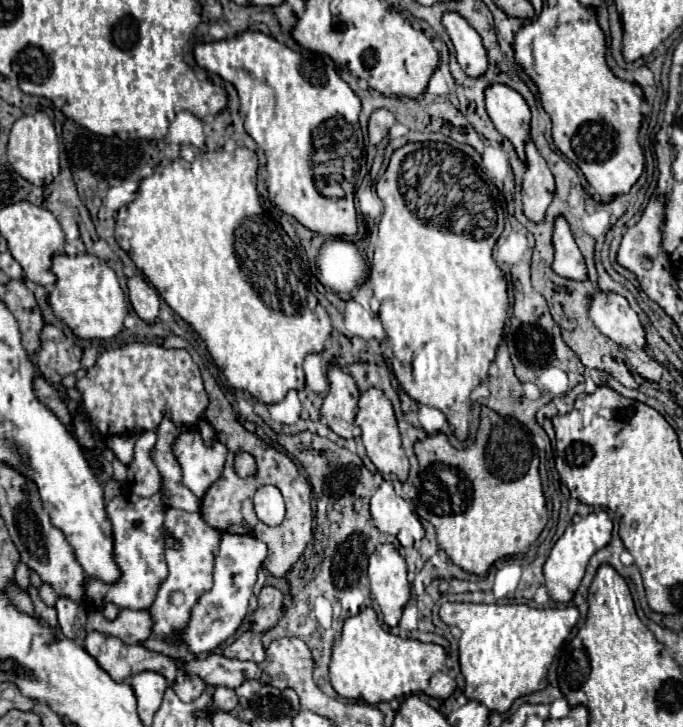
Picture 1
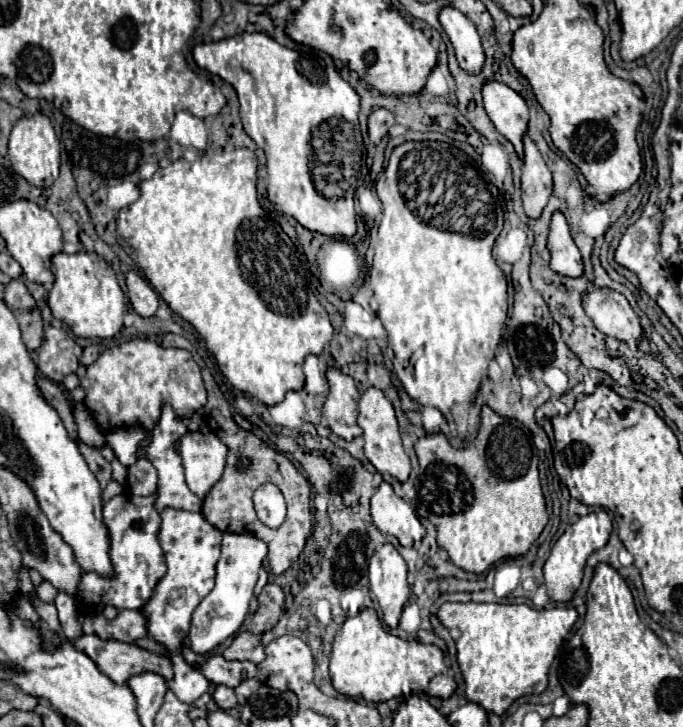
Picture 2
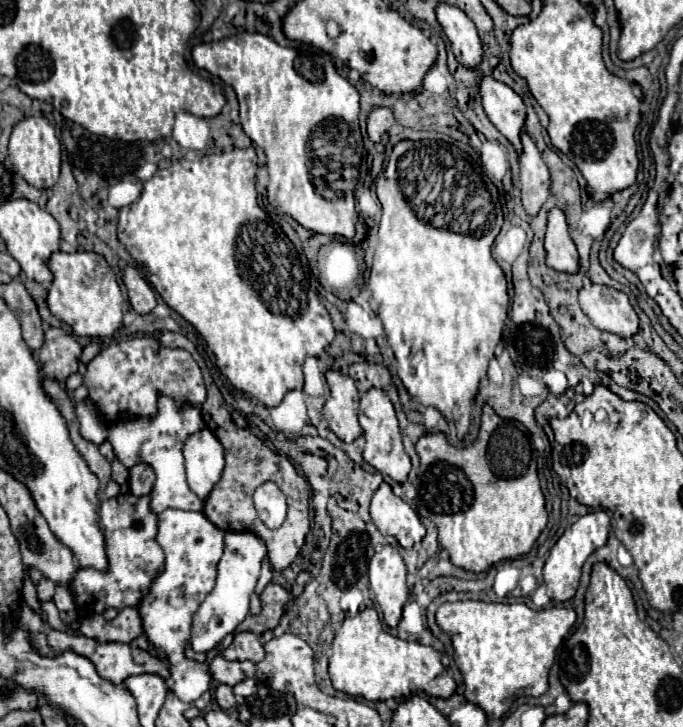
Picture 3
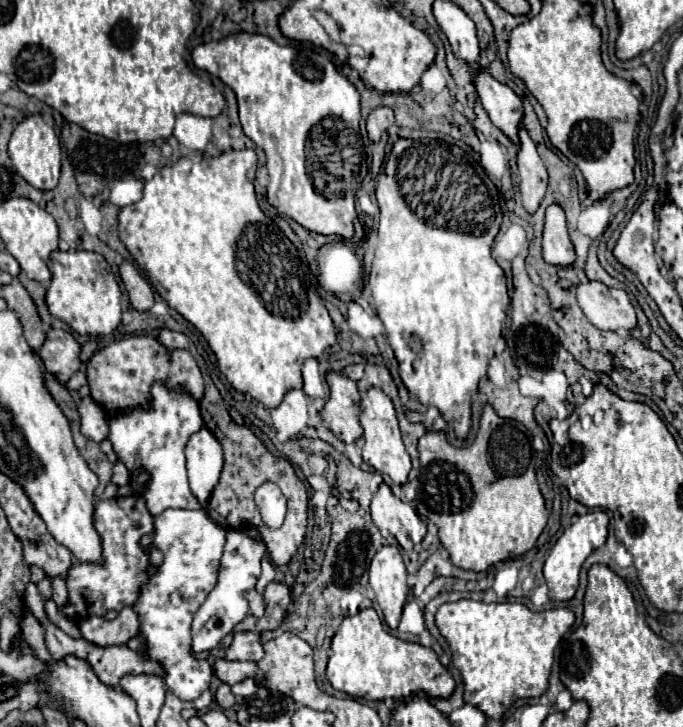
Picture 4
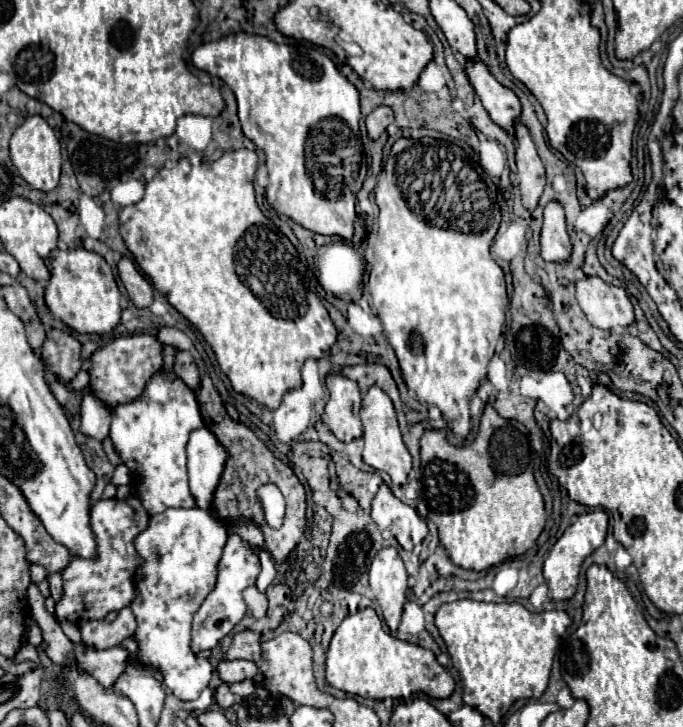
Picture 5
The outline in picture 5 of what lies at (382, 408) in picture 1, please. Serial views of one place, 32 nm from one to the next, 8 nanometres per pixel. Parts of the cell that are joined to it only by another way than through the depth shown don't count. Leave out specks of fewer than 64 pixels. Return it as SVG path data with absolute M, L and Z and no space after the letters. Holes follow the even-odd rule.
M370 388L366 396L362 398L360 408L360 420L364 426L364 462L380 472L386 472L394 484L406 484L406 476L412 468L412 456L408 454L400 430L396 412L392 406L392 400L388 400L388 394L382 388Z

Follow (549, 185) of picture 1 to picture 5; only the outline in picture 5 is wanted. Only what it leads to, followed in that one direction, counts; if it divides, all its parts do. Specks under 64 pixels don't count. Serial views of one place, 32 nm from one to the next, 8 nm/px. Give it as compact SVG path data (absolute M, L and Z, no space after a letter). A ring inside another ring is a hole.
M516 124L516 166L520 178L522 204L532 212L536 210L538 200L544 192L546 172L530 138L530 132L528 128L524 128L524 124Z

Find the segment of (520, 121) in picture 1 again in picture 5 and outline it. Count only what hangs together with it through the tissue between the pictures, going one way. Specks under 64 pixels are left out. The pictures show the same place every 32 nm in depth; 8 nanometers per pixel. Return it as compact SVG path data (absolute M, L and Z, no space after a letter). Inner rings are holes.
M466 60L466 68L468 78L472 80L472 86L476 88L476 94L480 96L492 122L498 124L506 134L514 136L514 126L522 112L518 96L510 88L502 86L480 60L472 60L472 64Z

